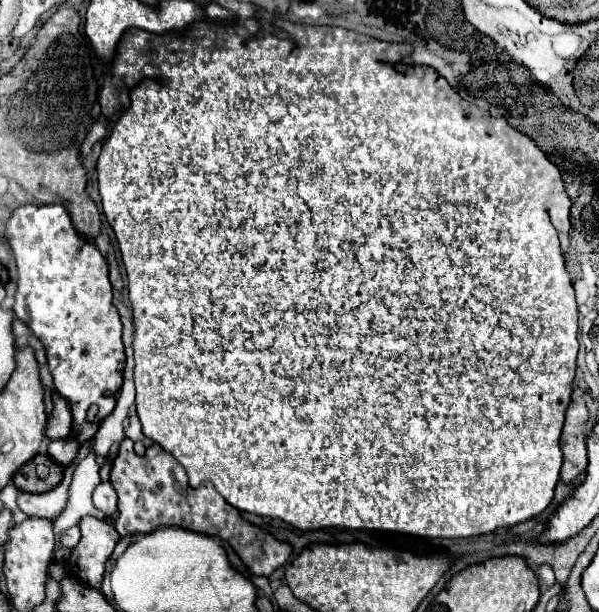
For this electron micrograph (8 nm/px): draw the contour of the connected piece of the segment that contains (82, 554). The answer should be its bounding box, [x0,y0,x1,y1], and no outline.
[67,517,119,589]

